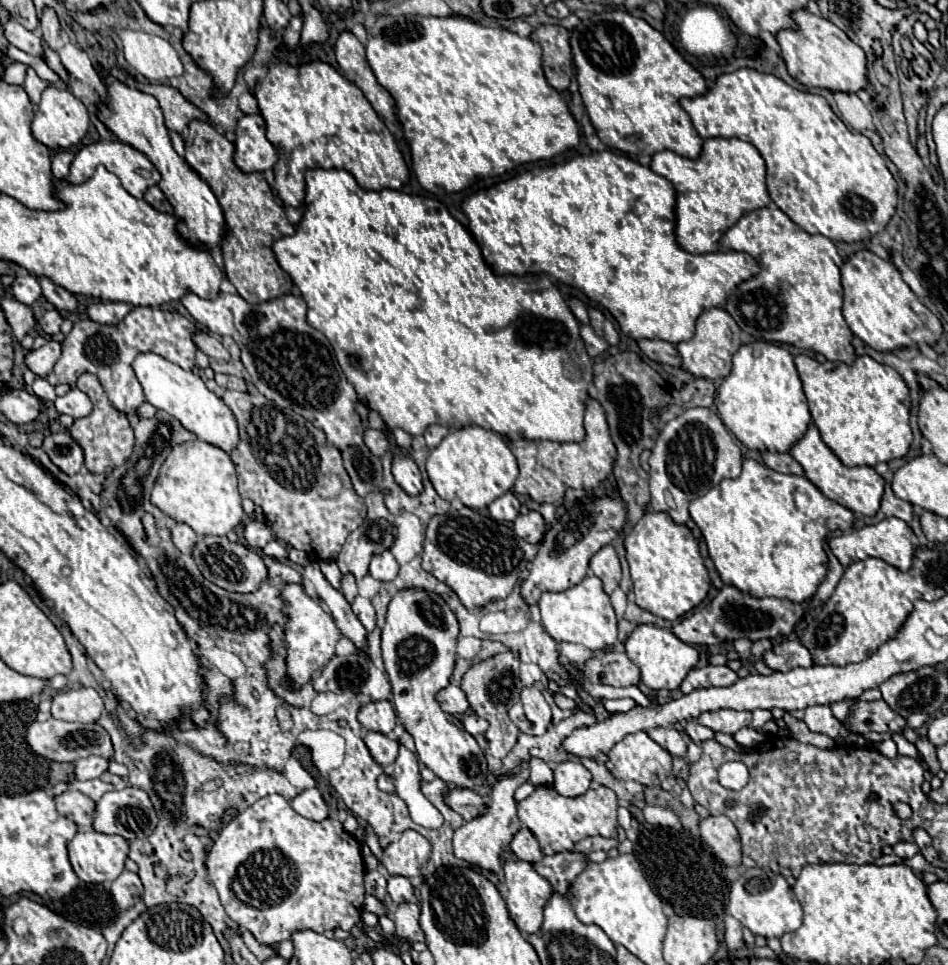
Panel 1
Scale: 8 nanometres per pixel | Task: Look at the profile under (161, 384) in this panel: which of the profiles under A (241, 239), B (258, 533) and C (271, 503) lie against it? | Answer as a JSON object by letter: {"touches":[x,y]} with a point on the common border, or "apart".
{"A":"apart","B":"apart","C":{"touches":[236,421]}}

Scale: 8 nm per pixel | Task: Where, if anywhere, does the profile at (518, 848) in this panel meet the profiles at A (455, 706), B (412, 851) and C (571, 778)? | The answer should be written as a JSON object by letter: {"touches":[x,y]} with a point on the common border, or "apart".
{"A":"apart","B":"apart","C":"apart"}

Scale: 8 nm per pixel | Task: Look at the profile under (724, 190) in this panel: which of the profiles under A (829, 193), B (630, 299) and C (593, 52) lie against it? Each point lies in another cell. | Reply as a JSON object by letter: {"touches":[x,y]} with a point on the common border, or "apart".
{"A":{"touches":[757,152]},"B":{"touches":[674,216]},"C":{"touches":[681,154]}}

